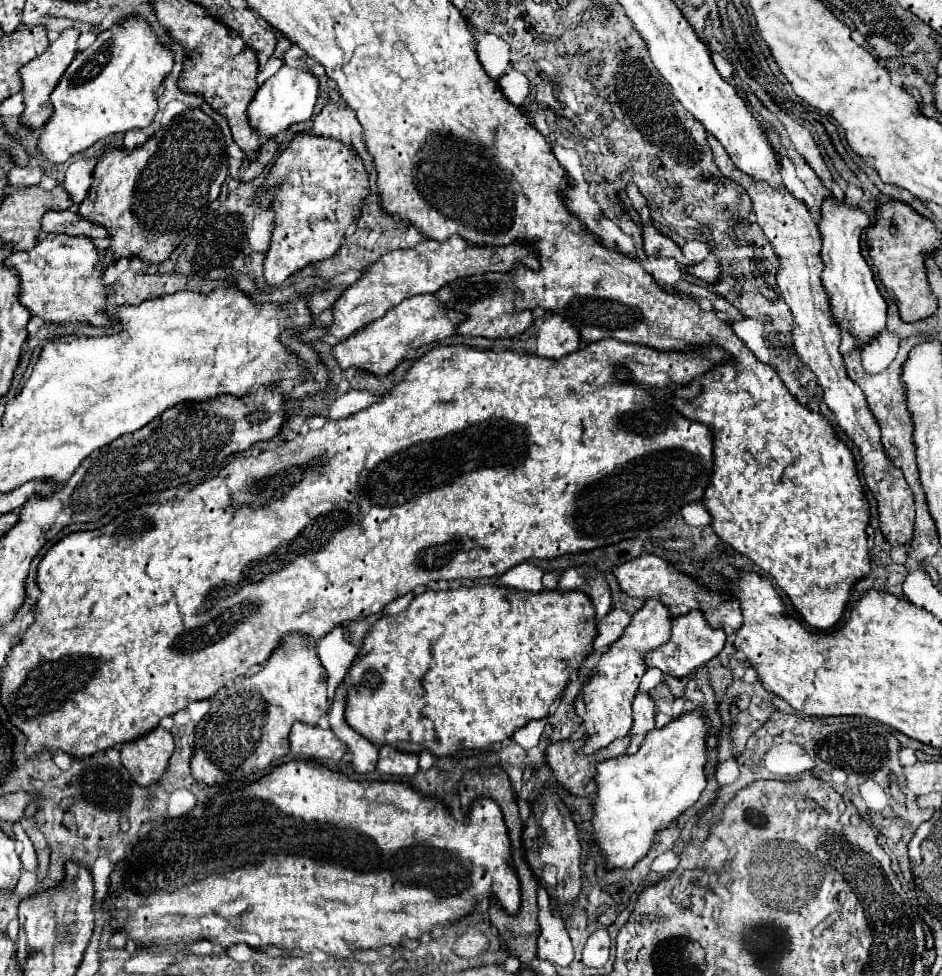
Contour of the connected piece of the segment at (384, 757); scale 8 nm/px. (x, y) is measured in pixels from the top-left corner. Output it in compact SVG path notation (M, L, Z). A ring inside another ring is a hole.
M381 747L379 749L379 763L377 763L377 773L381 775L407 775L413 777L419 767L417 767L419 757L413 753L401 753L393 747Z

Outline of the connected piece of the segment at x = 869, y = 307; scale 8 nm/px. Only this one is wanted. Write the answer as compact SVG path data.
M827 199L821 207L823 215L819 221L819 231L821 231L821 259L823 259L823 273L821 281L825 287L825 293L829 297L829 307L831 315L837 325L843 329L849 329L855 339L859 339L859 347L871 341L871 337L877 337L881 329L885 329L885 319L887 319L887 303L881 297L875 281L871 267L861 255L859 247L859 235L861 231L869 225L869 217L859 209L859 207L847 207L845 203L837 203Z

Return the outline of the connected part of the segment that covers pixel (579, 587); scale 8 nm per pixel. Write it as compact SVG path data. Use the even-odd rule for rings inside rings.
M581 565L581 567L567 569L559 579L559 589L561 591L583 591L593 601L597 621L601 621L613 607L611 591L609 591L603 575L595 567Z

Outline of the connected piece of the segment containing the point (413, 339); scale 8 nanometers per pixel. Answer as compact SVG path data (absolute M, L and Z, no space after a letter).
M435 295L409 297L407 301L389 309L385 313L385 317L381 317L379 321L365 325L363 329L349 335L345 341L337 343L331 349L331 353L337 359L341 369L357 367L357 369L365 369L373 375L385 375L385 373L393 371L407 357L407 353L411 349L417 349L421 345L441 341L445 337L455 335L455 329L461 321L463 321L463 315L445 309L437 301Z

